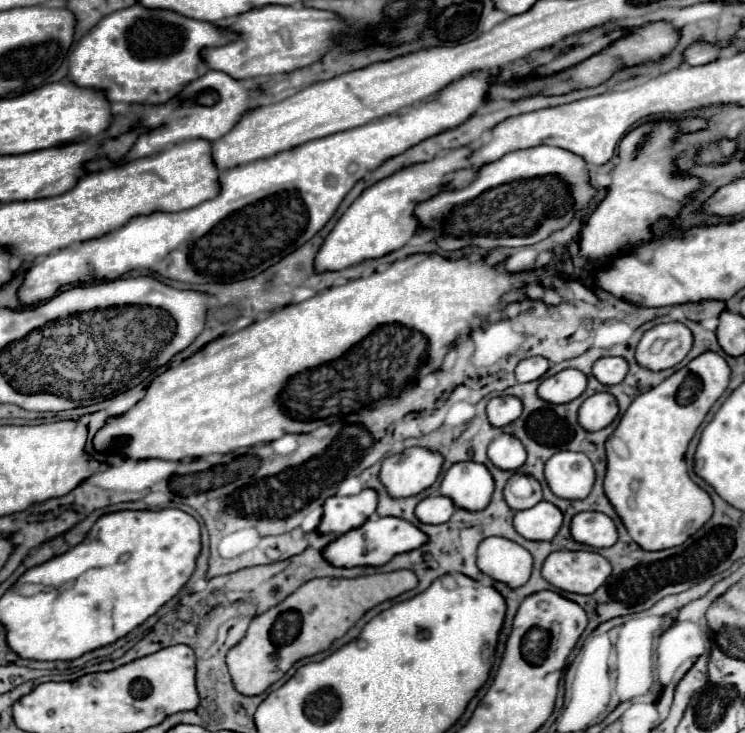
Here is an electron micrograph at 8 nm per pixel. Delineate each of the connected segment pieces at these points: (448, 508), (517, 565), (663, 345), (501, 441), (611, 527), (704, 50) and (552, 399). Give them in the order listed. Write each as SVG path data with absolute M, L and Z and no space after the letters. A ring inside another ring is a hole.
M435 495L435 497L427 497L423 499L417 509L415 515L421 523L429 523L429 525L441 525L445 521L451 519L451 515L455 513L455 505L451 499L443 497L443 495Z
M487 537L479 543L477 567L493 581L501 581L511 589L517 589L531 577L533 555L509 539Z
M663 323L641 337L635 359L643 369L663 371L677 365L689 353L691 345L693 335L683 323Z
M499 435L487 449L487 457L497 469L517 471L525 463L525 447L513 435Z
M587 511L587 513L577 513L571 519L571 537L577 543L595 549L611 547L617 541L617 529L615 523L605 513Z
M699 43L699 45L693 45L685 51L685 63L687 65L705 65L705 63L717 59L719 53L721 53L721 47Z
M565 369L553 377L547 377L539 385L537 395L549 403L569 403L577 399L585 391L585 387L587 387L587 377L581 371Z

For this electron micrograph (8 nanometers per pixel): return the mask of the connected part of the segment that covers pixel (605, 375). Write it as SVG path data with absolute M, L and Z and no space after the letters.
M605 357L595 361L593 377L603 385L619 385L627 375L627 361L621 357Z

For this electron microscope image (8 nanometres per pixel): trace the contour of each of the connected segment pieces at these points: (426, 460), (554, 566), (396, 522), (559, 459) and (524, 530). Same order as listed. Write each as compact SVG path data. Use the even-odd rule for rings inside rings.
M411 447L381 463L379 479L389 497L405 499L431 487L441 471L443 457L429 449Z
M557 551L545 559L543 577L561 591L591 595L611 575L611 565L595 551Z
M377 517L367 521L361 529L353 529L353 533L345 533L337 537L321 553L323 553L323 559L333 567L363 567L363 565L381 567L389 563L395 555L417 549L425 541L427 541L425 533L419 531L409 521L401 521L399 517Z
M559 451L545 463L545 481L555 497L577 501L591 493L595 471L585 453Z
M539 501L535 507L515 513L517 533L529 541L553 539L561 527L561 523L563 523L561 511L547 501Z

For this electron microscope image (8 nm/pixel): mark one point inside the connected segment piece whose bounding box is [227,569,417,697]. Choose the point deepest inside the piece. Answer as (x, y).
(308, 621)

